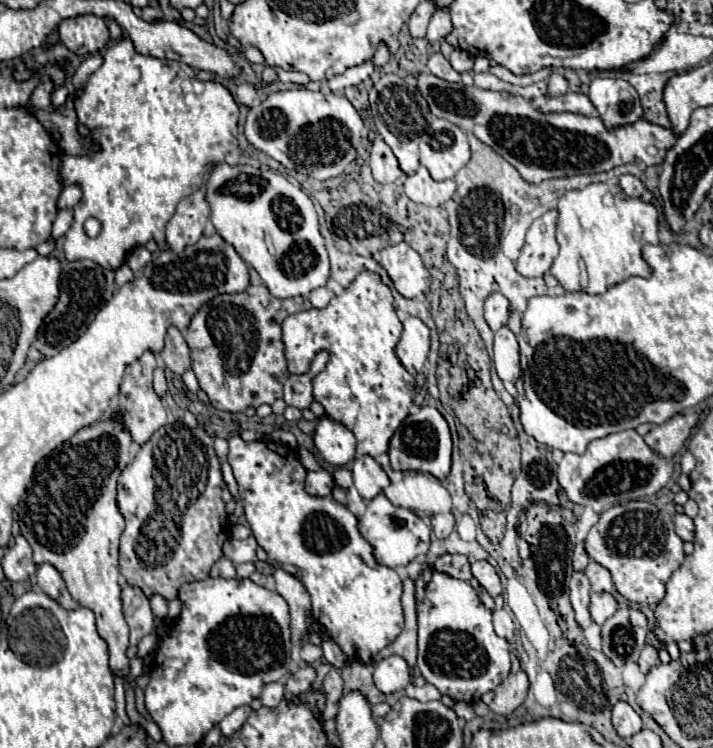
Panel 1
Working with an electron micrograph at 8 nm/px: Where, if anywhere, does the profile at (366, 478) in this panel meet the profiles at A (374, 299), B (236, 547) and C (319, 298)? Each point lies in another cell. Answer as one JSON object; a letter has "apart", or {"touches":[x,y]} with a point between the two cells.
{"A":{"touches":[365,454]},"B":"apart","C":"apart"}

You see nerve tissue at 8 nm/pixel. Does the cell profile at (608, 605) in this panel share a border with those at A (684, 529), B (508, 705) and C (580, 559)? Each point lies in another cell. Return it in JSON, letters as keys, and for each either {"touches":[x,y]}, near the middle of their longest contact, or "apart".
{"A":"apart","B":"apart","C":"apart"}

